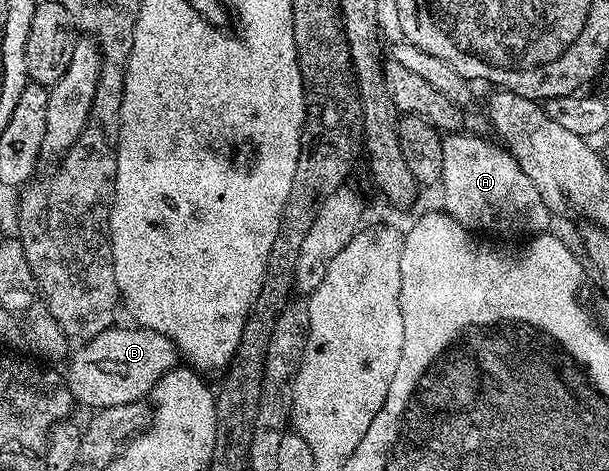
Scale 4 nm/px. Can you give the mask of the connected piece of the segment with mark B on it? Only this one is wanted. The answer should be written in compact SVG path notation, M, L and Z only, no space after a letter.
M127 325L107 327L98 337L81 342L71 352L67 364L68 392L77 404L91 409L139 403L151 396L154 385L167 371L178 363L178 352L174 344L162 333L154 333L145 327Z

